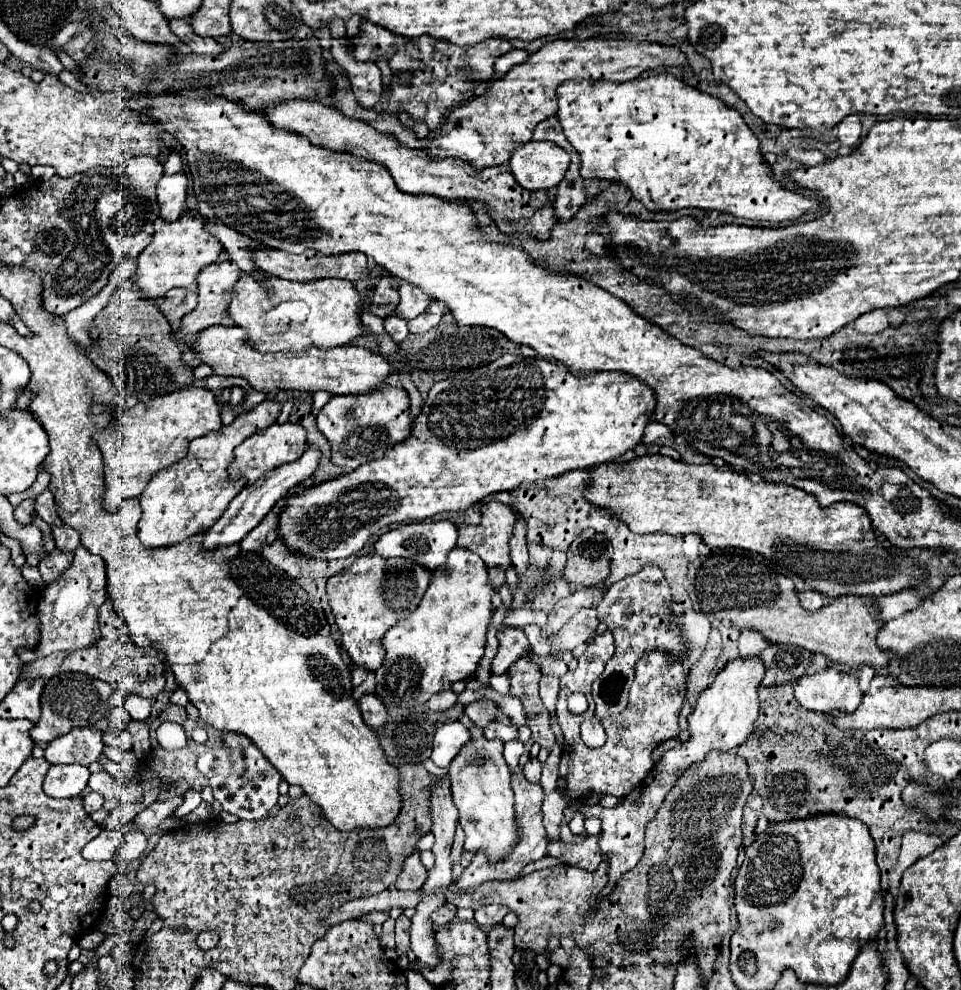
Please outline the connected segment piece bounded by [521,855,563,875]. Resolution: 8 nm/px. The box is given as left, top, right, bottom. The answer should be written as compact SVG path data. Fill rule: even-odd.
M547 855L541 858L540 860L537 860L533 863L528 864L527 867L523 869L523 873L521 873L521 875L527 875L527 873L531 873L531 871L545 869L561 863L563 863L563 859L561 859L561 857L559 857L559 859L555 859L550 855Z

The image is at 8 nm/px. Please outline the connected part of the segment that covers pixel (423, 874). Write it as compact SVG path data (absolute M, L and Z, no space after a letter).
M415 849L409 857L405 857L405 863L395 881L395 887L401 891L419 891L425 879L427 879L427 869L419 859L419 849Z

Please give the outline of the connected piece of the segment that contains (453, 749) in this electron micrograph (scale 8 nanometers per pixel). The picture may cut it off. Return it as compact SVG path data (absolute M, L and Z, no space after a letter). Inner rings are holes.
M451 721L451 723L445 723L441 725L437 731L435 731L435 737L433 737L433 753L431 753L431 761L437 765L437 767L447 767L453 757L459 753L459 749L471 739L469 735L469 729L459 723L459 721Z

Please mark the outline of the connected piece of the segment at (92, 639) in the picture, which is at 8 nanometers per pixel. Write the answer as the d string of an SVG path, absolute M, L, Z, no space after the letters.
M83 545L75 549L75 559L71 567L61 573L57 581L47 585L39 599L41 615L41 643L35 649L39 657L51 655L55 651L75 651L95 645L101 637L101 627L97 623L99 607L107 597L107 573L105 561L99 555L91 555Z

